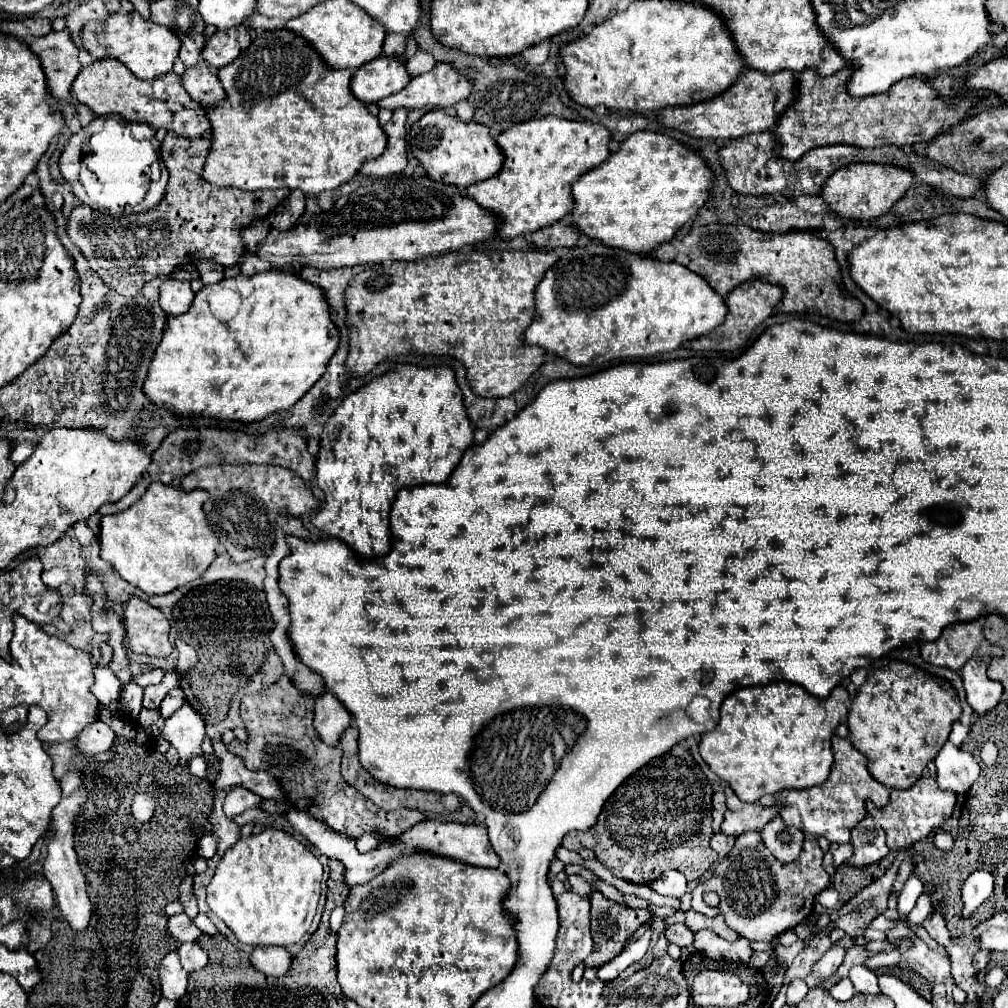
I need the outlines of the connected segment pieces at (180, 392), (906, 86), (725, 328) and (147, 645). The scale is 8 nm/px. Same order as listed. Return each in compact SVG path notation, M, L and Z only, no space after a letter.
M264 271L252 277L238 275L214 285L204 285L184 315L168 317L164 337L152 355L148 377L144 379L144 395L154 405L164 405L164 409L180 417L256 423L300 401L322 377L336 347L338 329L316 285L284 271Z
M850 69L828 77L818 77L814 71L802 71L796 75L796 101L792 101L792 105L784 111L784 117L780 117L774 127L776 145L780 145L776 153L780 153L780 157L798 161L810 149L838 143L864 149L928 143L960 123L964 113L976 103L974 97L964 97L958 99L956 105L948 105L922 77L908 77L884 93L854 99L846 93L848 77Z
M756 279L746 281L744 285L738 285L726 297L728 315L726 315L724 323L718 325L712 333L698 337L698 339L692 339L690 349L694 349L694 351L736 351L736 349L740 349L748 341L754 327L772 315L774 307L780 303L780 297L782 297L782 289L778 285L768 285L768 283L756 281Z
M130 597L124 605L126 639L134 653L148 657L168 657L174 651L170 643L170 623L164 613L150 603Z

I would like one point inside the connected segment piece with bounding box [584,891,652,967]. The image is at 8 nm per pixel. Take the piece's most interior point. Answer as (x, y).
(613, 924)

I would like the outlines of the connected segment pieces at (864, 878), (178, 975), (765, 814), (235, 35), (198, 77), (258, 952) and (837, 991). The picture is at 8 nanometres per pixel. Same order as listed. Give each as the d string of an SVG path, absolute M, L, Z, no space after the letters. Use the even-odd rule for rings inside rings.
M894 853L886 855L878 863L866 865L866 867L852 867L852 865L840 865L836 869L836 875L832 877L832 887L840 893L840 905L850 901L856 893L860 893L864 887L868 887L872 881L882 877L886 869L894 861Z
M168 953L166 959L160 965L160 985L162 985L162 995L166 999L180 999L186 991L186 971L180 965L180 959L176 953Z
M726 787L726 805L728 805L728 811L724 815L722 831L726 835L734 835L734 837L738 837L738 835L742 835L746 831L762 831L762 827L778 815L778 807L776 805L774 807L764 807L762 803L746 803L744 805L744 801L740 801L730 787Z
M236 25L232 29L220 29L210 39L206 39L202 59L212 69L220 69L232 63L250 45L250 41L252 41L250 33L244 25Z
M196 65L196 67L186 67L184 75L180 75L184 89L190 93L194 101L200 101L200 105L216 105L220 103L226 95L224 89L216 77L214 71L210 71L208 65Z
M256 947L252 953L252 965L264 975L280 977L290 969L292 955L286 947Z
M844 977L842 981L838 981L832 989L830 989L830 995L836 999L836 1001L848 1001L856 995L856 989L852 985L852 981L848 977Z

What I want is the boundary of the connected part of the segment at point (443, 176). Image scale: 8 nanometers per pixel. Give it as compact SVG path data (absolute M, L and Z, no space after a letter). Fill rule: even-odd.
M428 111L410 127L408 147L424 167L426 175L432 177L432 181L456 187L468 187L478 181L490 179L492 175L496 175L504 161L500 149L496 147L490 131L484 125L472 121L460 123L452 115L446 115L442 111Z

